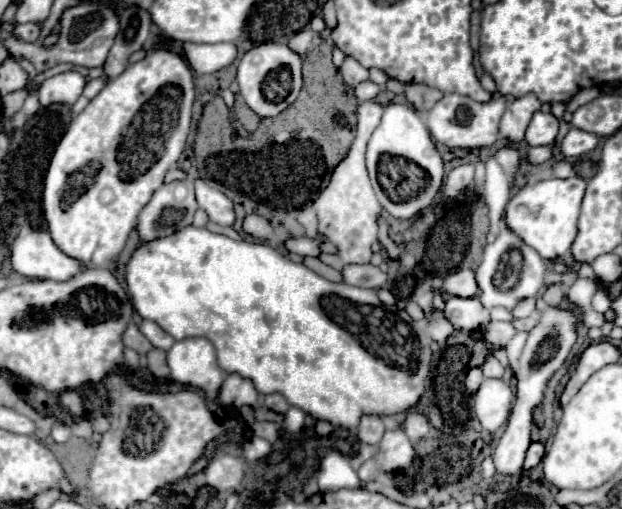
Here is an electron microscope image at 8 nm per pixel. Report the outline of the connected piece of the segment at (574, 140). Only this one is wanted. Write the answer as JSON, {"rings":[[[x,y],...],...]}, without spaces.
{"rings":[[[570,128],[570,132],[566,134],[566,138],[560,144],[560,150],[566,158],[568,156],[582,156],[582,154],[594,150],[598,142],[600,142],[600,136],[596,136],[592,132],[584,132],[580,128]]]}

